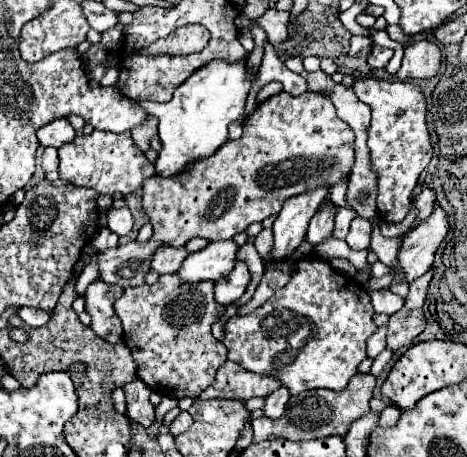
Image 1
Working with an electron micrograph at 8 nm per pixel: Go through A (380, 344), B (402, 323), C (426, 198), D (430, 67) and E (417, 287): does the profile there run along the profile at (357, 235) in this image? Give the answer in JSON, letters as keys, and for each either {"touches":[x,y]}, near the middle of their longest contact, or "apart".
{"A":"apart","B":"apart","C":"apart","D":"apart","E":"apart"}

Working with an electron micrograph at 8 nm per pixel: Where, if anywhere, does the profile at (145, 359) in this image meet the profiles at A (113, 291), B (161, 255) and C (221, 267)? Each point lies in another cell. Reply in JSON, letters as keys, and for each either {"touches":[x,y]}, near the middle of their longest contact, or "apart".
{"A":{"touches":[118,315]},"B":{"touches":[167,273]},"C":{"touches":[193,282]}}

